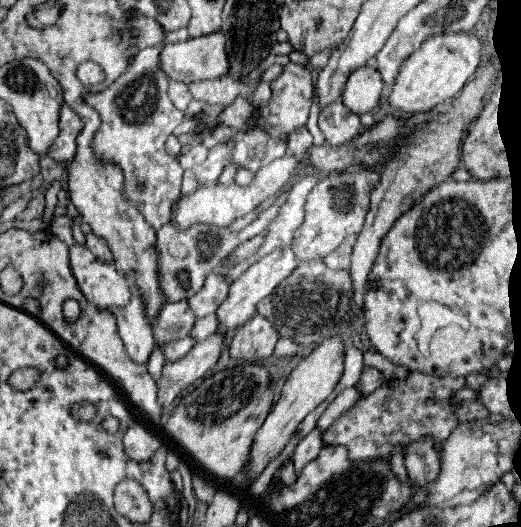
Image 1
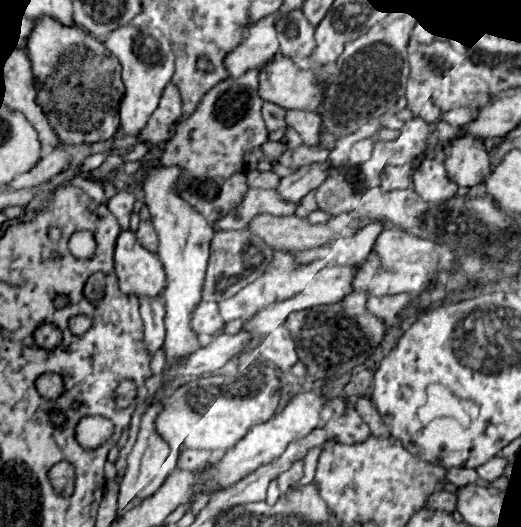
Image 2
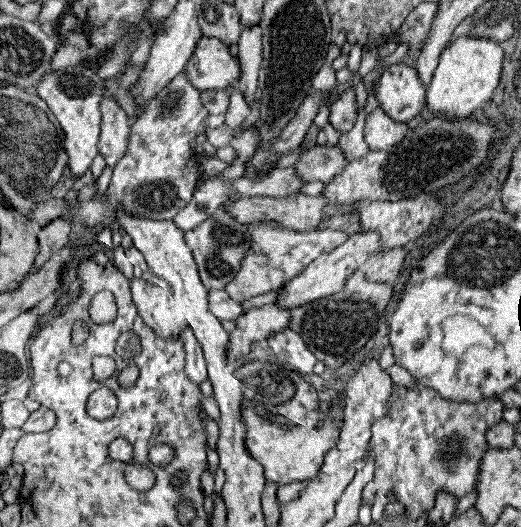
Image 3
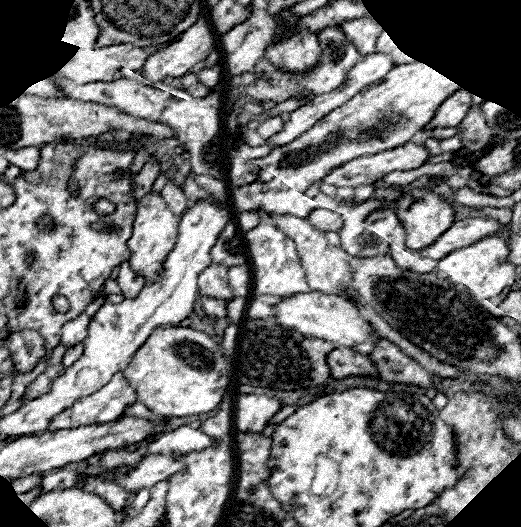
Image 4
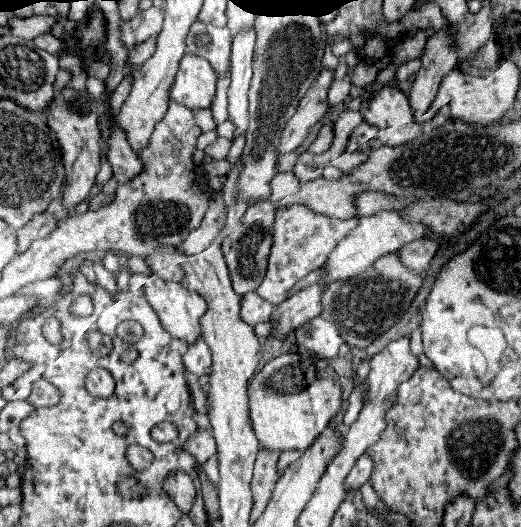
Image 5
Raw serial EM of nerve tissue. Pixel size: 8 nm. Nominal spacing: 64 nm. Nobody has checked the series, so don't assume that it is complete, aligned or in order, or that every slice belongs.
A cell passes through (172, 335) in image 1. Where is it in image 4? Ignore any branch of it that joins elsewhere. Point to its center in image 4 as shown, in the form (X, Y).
(212, 282)

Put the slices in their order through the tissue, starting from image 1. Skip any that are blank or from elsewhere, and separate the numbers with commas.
1, 2, 3, 5, 4

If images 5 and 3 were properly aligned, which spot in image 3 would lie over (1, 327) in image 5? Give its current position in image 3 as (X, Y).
(30, 339)

